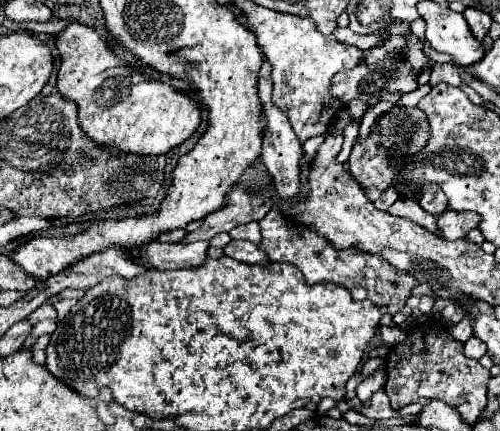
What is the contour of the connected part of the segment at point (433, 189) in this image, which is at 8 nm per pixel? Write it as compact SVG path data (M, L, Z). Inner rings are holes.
M429 183L424 185L419 198L419 205L431 213L431 215L441 215L448 209L447 198L442 189L437 184Z

